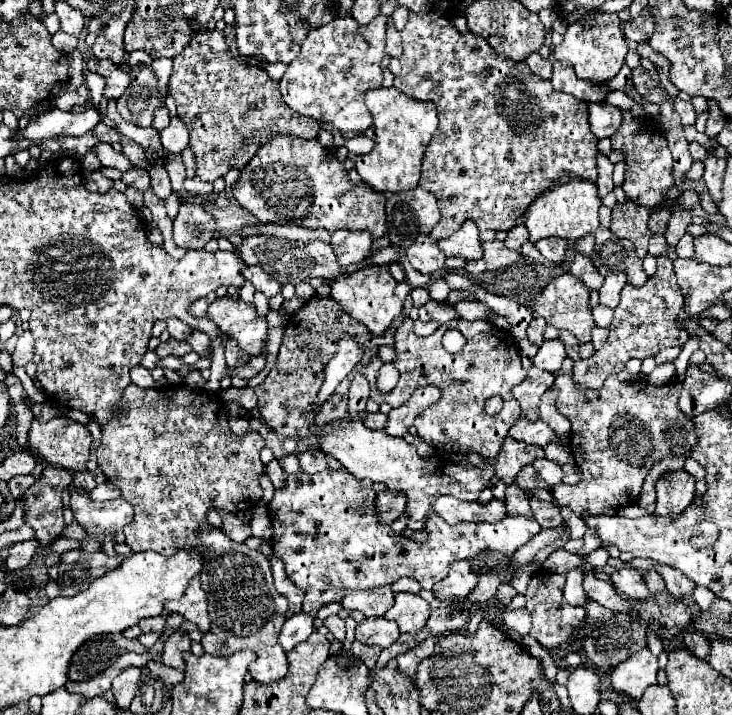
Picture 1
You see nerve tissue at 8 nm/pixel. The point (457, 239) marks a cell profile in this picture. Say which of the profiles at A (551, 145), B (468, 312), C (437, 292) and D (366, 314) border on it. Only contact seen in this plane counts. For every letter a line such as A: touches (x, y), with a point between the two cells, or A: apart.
A: touches (460, 227)
B: apart
C: apart
D: apart

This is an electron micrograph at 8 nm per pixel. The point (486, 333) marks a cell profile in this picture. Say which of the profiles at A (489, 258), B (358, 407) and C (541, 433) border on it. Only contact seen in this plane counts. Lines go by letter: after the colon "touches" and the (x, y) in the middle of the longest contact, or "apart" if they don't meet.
A: apart
B: touches (367, 381)
C: touches (511, 426)

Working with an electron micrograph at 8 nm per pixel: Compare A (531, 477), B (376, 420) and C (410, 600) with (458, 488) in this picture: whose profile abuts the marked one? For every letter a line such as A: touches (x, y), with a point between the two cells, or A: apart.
A: apart
B: touches (369, 427)
C: apart

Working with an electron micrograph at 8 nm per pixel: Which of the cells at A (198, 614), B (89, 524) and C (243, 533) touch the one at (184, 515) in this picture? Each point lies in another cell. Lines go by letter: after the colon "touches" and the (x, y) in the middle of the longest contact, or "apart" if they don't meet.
A: touches (206, 604)
B: touches (133, 511)
C: touches (230, 537)

